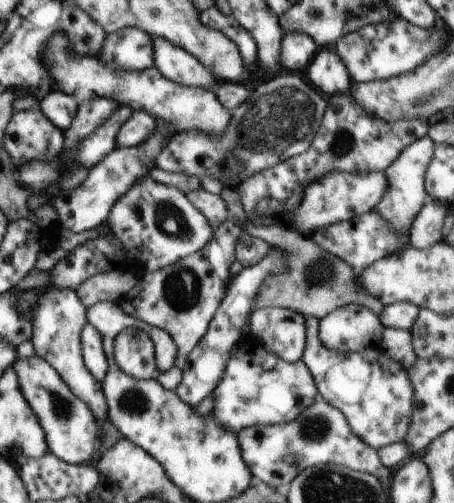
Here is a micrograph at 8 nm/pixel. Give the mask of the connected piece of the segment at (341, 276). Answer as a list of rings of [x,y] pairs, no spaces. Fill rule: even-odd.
[[[225,185],[220,196],[227,202],[229,213],[244,225],[247,233],[253,237],[263,239],[275,250],[283,251],[284,261],[289,265],[287,275],[268,280],[266,286],[261,287],[257,292],[251,313],[263,307],[284,307],[299,312],[305,317],[313,316],[321,319],[341,306],[359,304],[368,307],[380,317],[384,305],[378,297],[371,296],[365,288],[360,288],[356,284],[357,269],[353,269],[351,265],[346,264],[343,259],[337,257],[334,253],[318,246],[310,235],[278,225],[256,226],[253,222],[249,222],[246,219],[246,213],[237,188]]]

